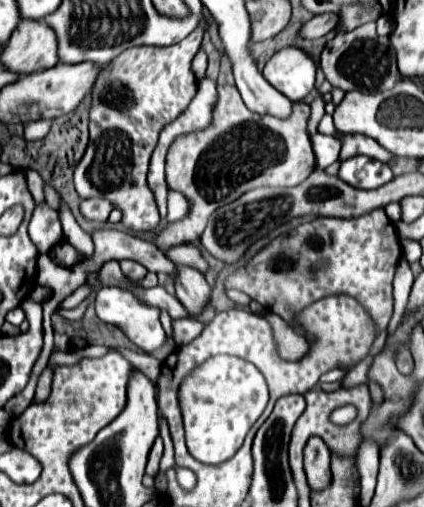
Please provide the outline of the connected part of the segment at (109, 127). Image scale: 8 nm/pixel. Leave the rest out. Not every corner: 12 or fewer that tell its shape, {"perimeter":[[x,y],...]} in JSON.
{"perimeter":[[205,17],[171,47],[133,47],[97,75],[81,199],[151,231],[161,129],[197,93]]}

